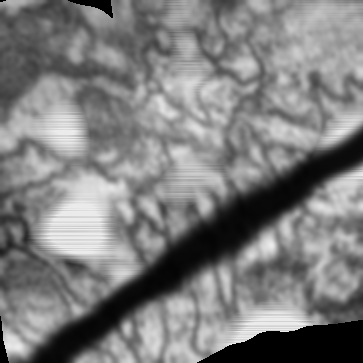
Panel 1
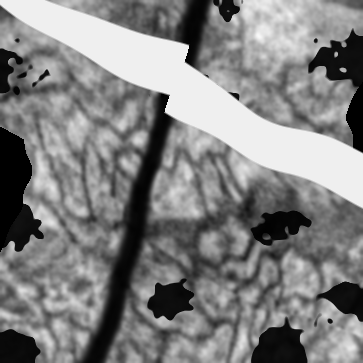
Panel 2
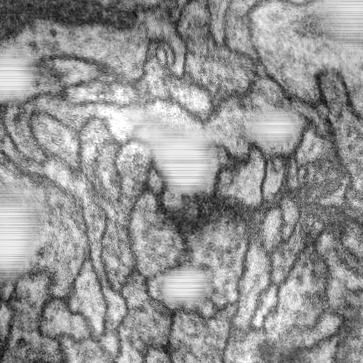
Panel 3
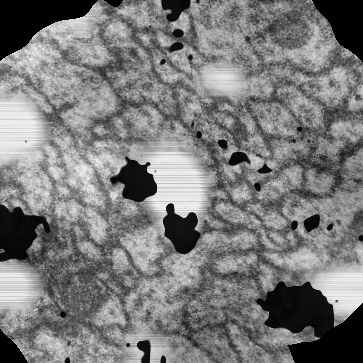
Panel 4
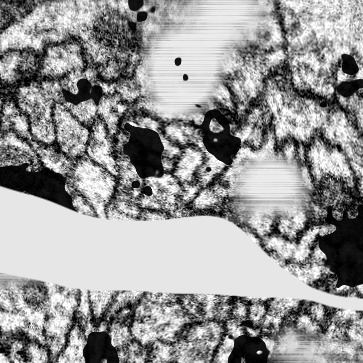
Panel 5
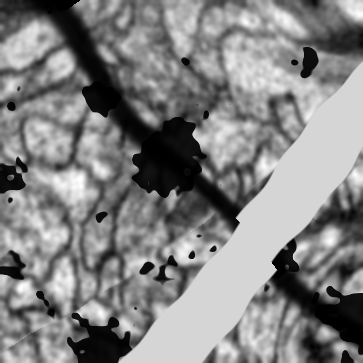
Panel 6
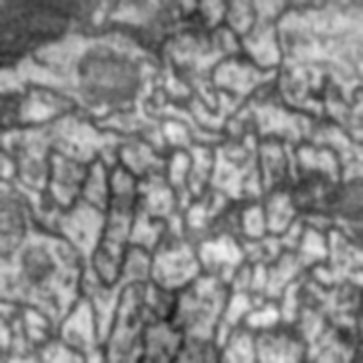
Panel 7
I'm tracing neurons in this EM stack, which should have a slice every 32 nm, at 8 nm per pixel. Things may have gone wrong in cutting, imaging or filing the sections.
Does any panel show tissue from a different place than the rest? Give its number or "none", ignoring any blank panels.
none

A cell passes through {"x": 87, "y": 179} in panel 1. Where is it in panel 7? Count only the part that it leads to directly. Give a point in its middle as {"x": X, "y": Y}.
{"x": 76, "y": 138}

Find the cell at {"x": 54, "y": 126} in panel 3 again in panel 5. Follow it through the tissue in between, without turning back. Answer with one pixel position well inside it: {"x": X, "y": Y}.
{"x": 72, "y": 137}

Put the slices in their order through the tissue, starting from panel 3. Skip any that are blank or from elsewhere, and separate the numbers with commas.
3, 4, 6, 2, 5, 7, 1

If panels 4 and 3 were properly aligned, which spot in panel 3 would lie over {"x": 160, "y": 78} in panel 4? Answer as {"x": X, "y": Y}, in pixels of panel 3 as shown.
{"x": 125, "y": 304}

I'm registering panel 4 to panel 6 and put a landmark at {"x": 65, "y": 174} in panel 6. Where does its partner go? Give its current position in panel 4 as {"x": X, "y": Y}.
{"x": 242, "y": 93}

